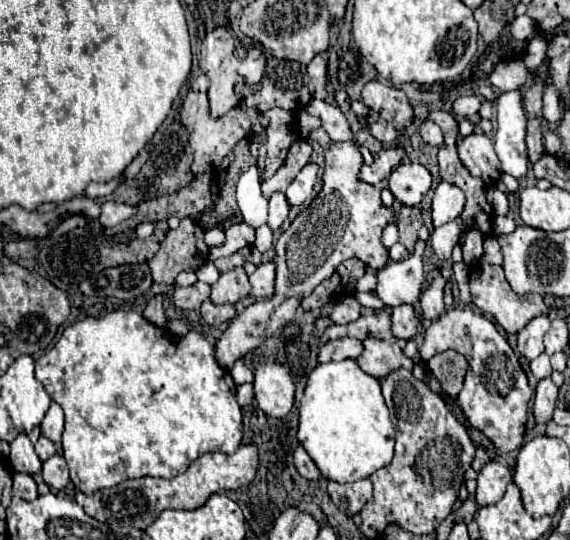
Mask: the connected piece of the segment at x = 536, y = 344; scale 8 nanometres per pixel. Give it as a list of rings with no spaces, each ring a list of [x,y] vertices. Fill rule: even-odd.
[[[547,316],[533,318],[521,332],[517,332],[517,348],[523,358],[533,360],[543,352],[543,334],[549,330],[551,320]]]

